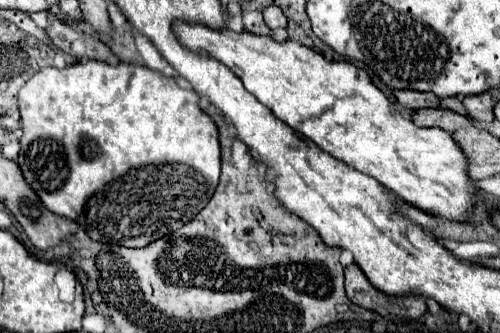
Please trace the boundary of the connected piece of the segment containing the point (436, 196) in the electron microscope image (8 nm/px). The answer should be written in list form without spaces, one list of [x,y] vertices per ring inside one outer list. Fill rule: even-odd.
[[[174,20],[172,30],[184,48],[196,54],[208,54],[226,64],[242,80],[244,88],[250,94],[254,94],[264,106],[272,110],[272,114],[276,114],[290,128],[310,138],[320,150],[328,152],[330,156],[348,164],[350,168],[376,178],[378,184],[382,184],[408,204],[428,214],[456,222],[468,220],[466,212],[470,210],[470,202],[476,202],[480,194],[472,190],[470,178],[466,174],[468,158],[464,156],[460,146],[452,140],[448,132],[440,128],[420,128],[408,116],[404,118],[394,106],[394,102],[390,102],[374,86],[370,76],[356,64],[326,60],[322,54],[294,40],[276,42],[270,36],[256,36],[250,32],[232,30],[212,30],[204,24],[190,24],[182,20]]]

